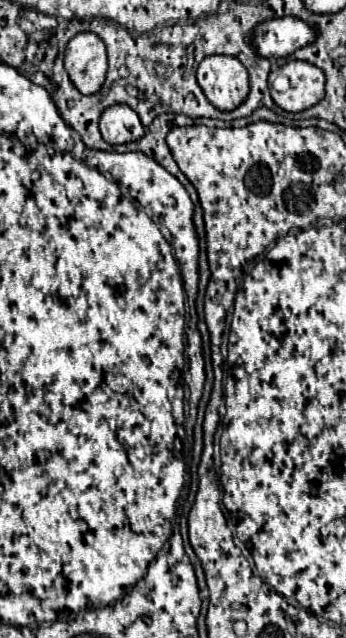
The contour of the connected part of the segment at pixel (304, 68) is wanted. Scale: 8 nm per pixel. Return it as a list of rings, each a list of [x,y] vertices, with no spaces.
[[[290,60],[274,70],[268,84],[274,102],[288,112],[302,112],[318,104],[318,100],[326,94],[326,74],[322,68],[302,60]]]

